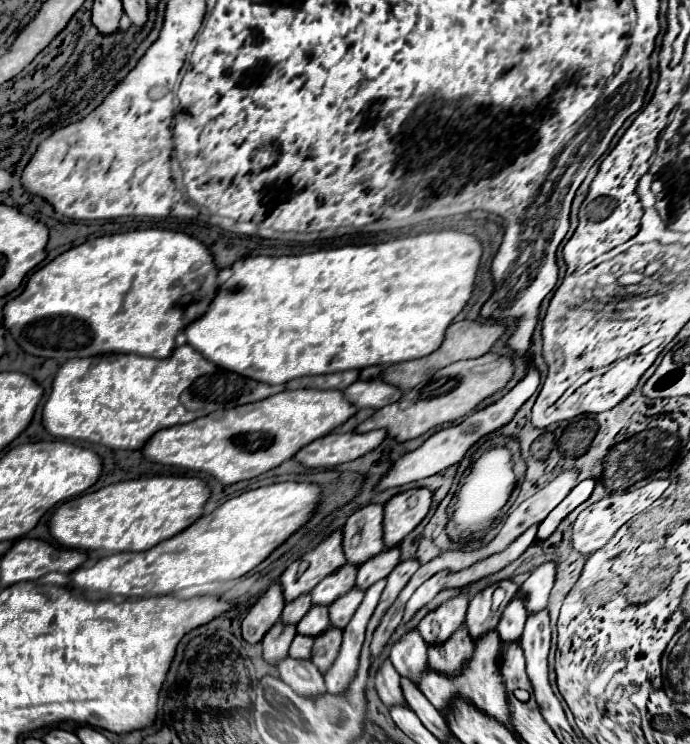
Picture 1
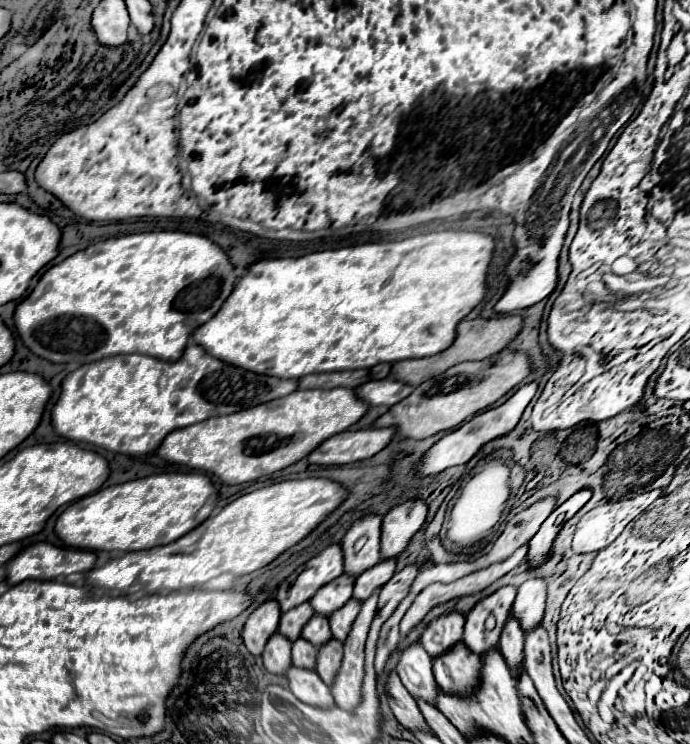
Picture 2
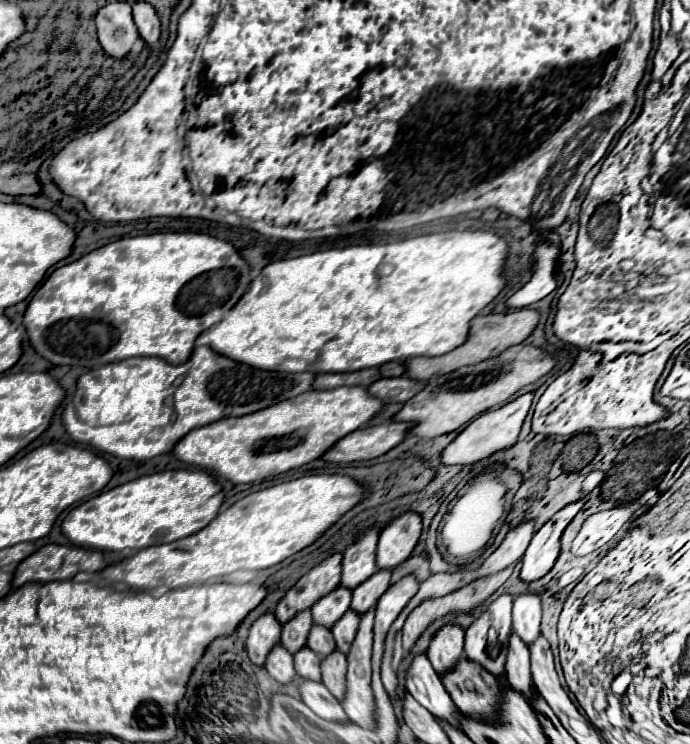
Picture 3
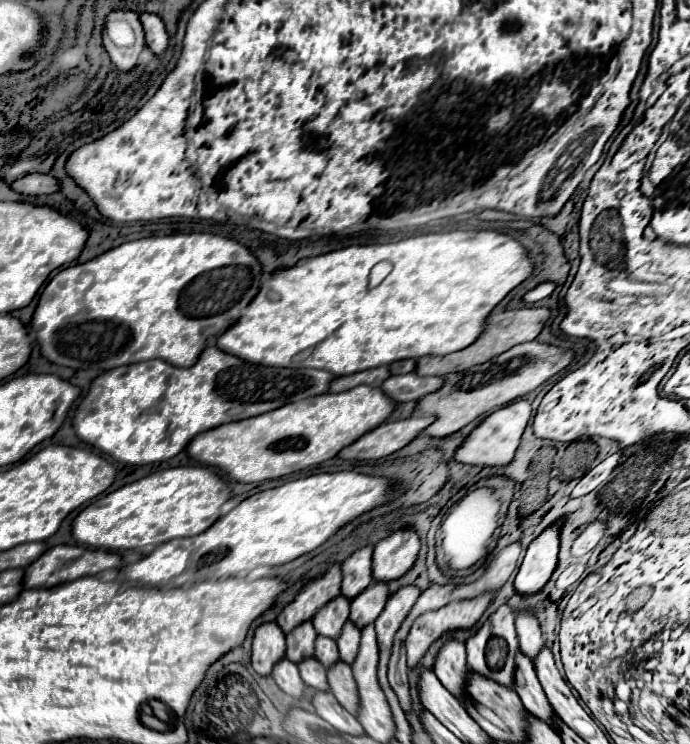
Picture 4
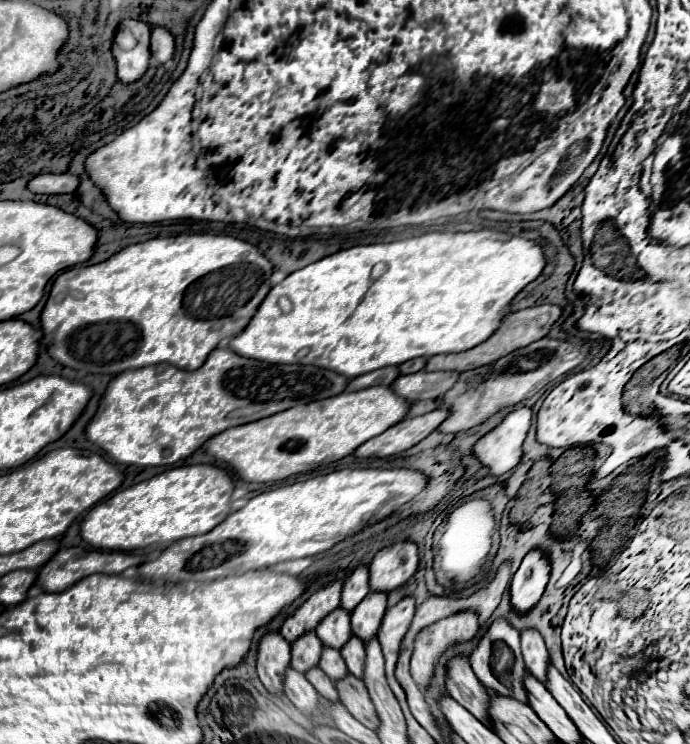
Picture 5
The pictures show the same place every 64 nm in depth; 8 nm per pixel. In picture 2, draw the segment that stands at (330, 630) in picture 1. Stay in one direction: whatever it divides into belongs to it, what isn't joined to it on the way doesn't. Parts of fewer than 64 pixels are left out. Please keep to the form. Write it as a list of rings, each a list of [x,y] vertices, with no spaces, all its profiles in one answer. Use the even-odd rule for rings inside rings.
[[[330,638],[318,648],[316,672],[328,686],[334,680],[334,670],[338,670],[340,662],[342,662],[342,642],[338,638]]]

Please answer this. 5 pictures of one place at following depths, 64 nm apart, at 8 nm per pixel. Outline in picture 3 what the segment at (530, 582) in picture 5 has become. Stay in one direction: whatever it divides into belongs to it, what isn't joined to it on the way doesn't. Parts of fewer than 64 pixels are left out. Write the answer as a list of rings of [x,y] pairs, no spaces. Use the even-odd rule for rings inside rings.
[[[582,498],[574,500],[572,504],[566,504],[534,534],[530,546],[526,548],[522,556],[520,578],[524,582],[542,578],[542,574],[546,574],[554,566],[558,558],[558,550],[560,550],[560,536],[564,528],[570,524],[570,520],[580,512],[582,506],[584,506]]]

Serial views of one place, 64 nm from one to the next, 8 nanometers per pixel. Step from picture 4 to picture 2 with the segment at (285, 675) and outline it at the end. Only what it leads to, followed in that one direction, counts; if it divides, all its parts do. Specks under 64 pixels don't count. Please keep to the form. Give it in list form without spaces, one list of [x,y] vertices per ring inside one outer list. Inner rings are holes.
[[[274,632],[270,636],[270,640],[266,642],[266,646],[264,646],[264,652],[262,652],[264,666],[272,674],[284,674],[284,670],[288,670],[288,666],[292,664],[292,660],[290,660],[290,648],[292,648],[290,638],[286,638],[280,632]]]

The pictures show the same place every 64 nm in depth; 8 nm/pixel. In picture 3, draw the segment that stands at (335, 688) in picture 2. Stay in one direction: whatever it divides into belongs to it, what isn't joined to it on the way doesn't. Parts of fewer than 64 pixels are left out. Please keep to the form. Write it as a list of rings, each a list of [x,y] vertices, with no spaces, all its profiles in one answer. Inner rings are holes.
[[[374,606],[360,616],[360,626],[348,650],[346,690],[340,700],[346,716],[362,728],[374,728],[374,696],[370,690],[370,654],[372,654]]]

